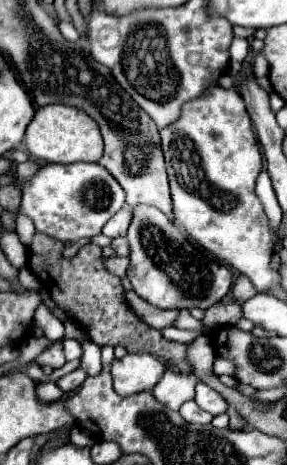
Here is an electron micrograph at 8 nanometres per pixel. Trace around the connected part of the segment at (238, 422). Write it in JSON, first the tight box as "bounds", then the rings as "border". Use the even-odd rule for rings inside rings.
{"bounds":[226,404,248,430],"border":[[[228,404],[226,414],[230,416],[230,428],[232,430],[248,430],[248,422],[236,412],[236,408],[230,408],[230,404]]]}

